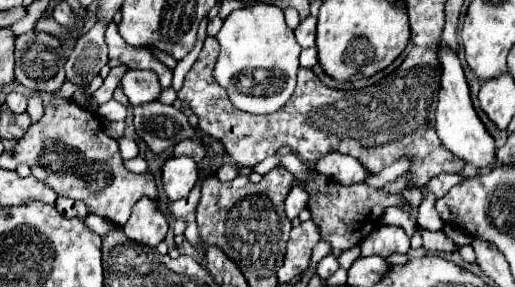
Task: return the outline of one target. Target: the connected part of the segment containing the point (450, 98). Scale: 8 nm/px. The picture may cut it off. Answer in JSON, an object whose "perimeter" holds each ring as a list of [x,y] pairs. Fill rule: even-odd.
{"perimeter":[[[441,47],[439,49],[439,61],[443,67],[443,75],[441,75],[441,91],[439,91],[439,103],[437,103],[437,135],[441,139],[441,143],[455,153],[455,157],[459,157],[461,161],[477,167],[477,169],[487,169],[487,167],[495,167],[495,139],[489,135],[489,131],[485,129],[483,121],[479,119],[477,111],[473,109],[473,101],[469,95],[469,85],[461,67],[459,57]]]}

